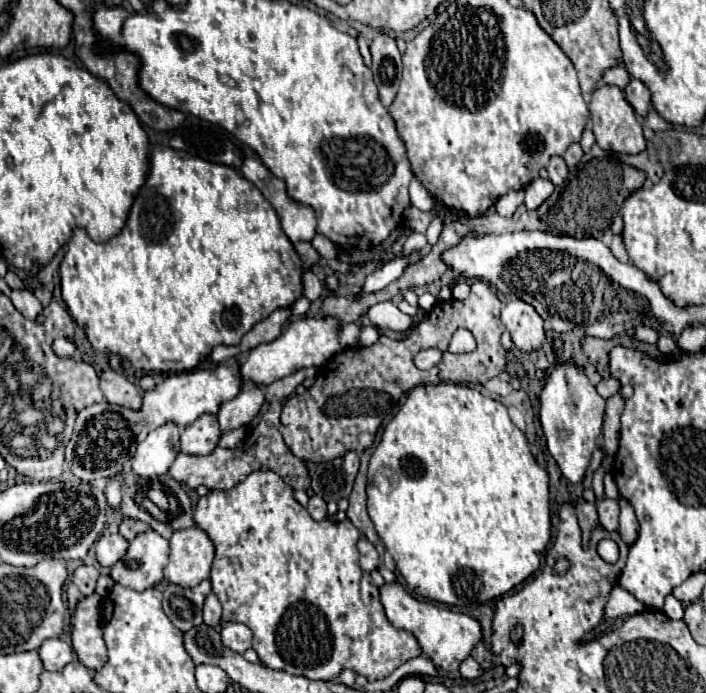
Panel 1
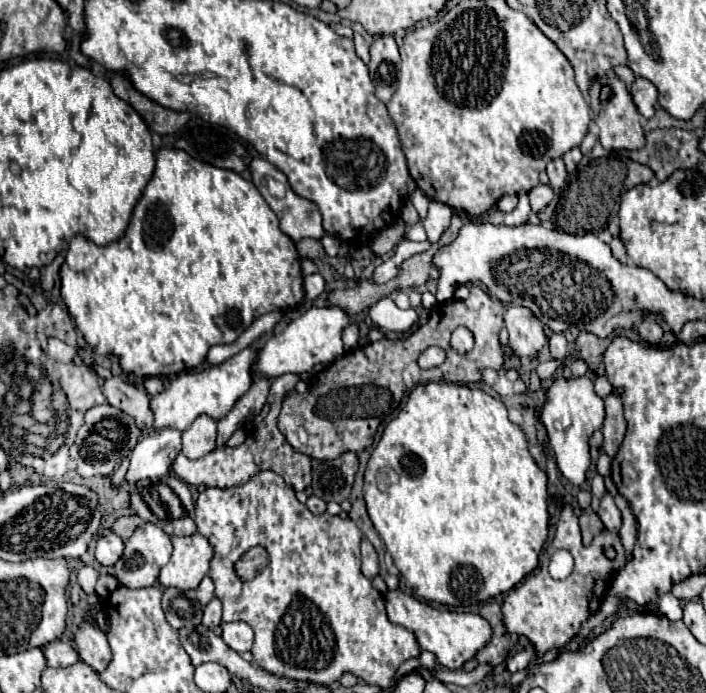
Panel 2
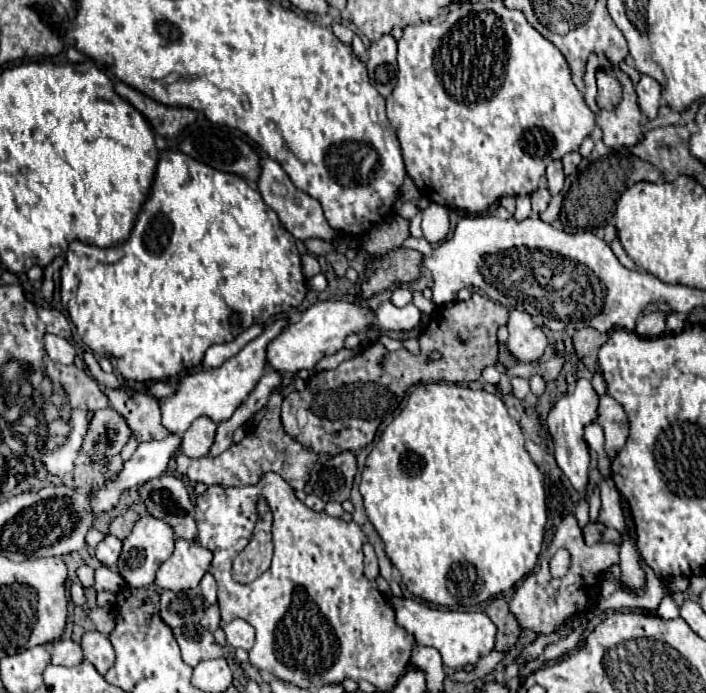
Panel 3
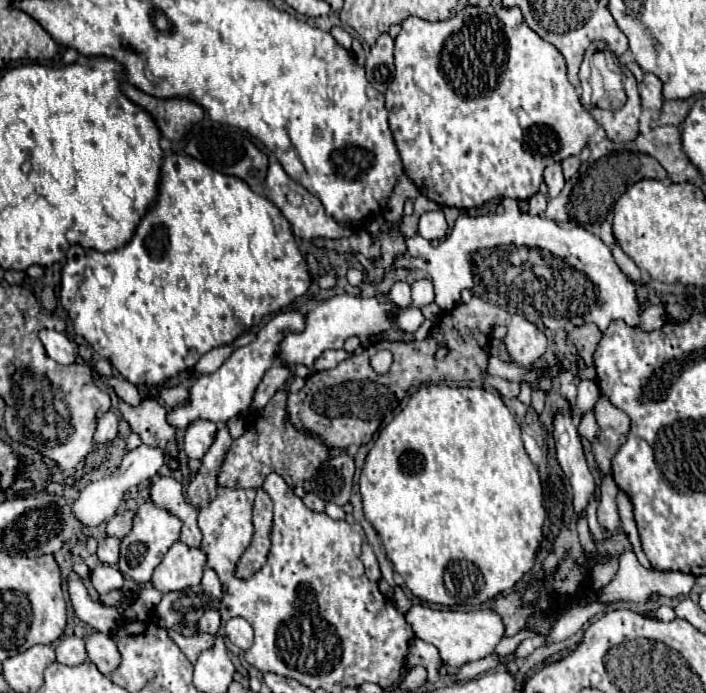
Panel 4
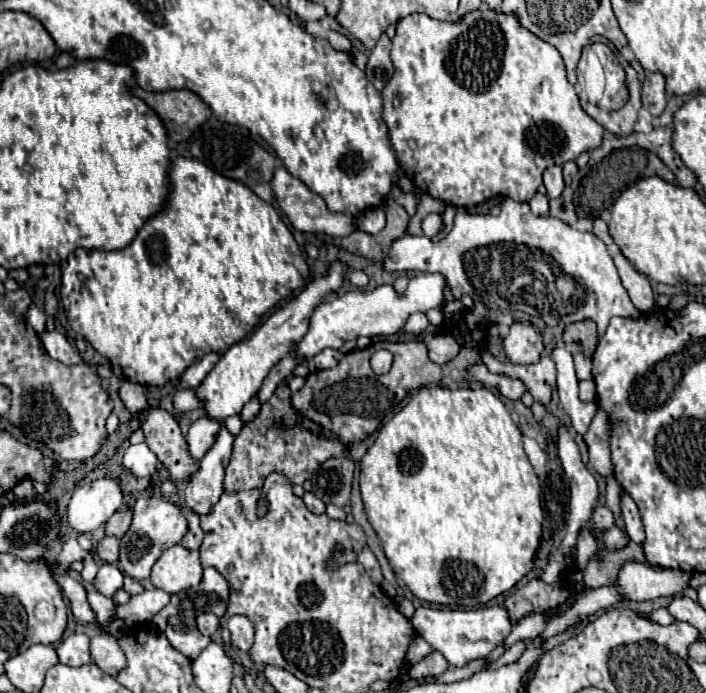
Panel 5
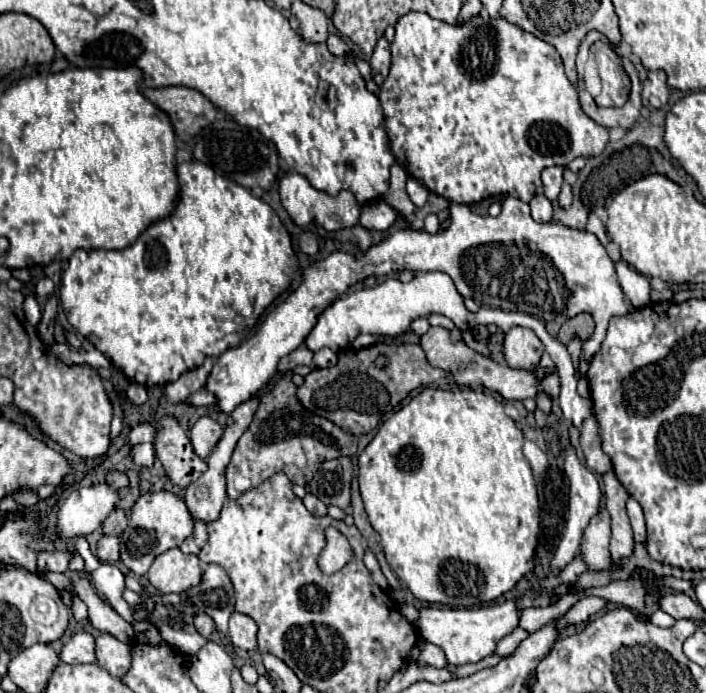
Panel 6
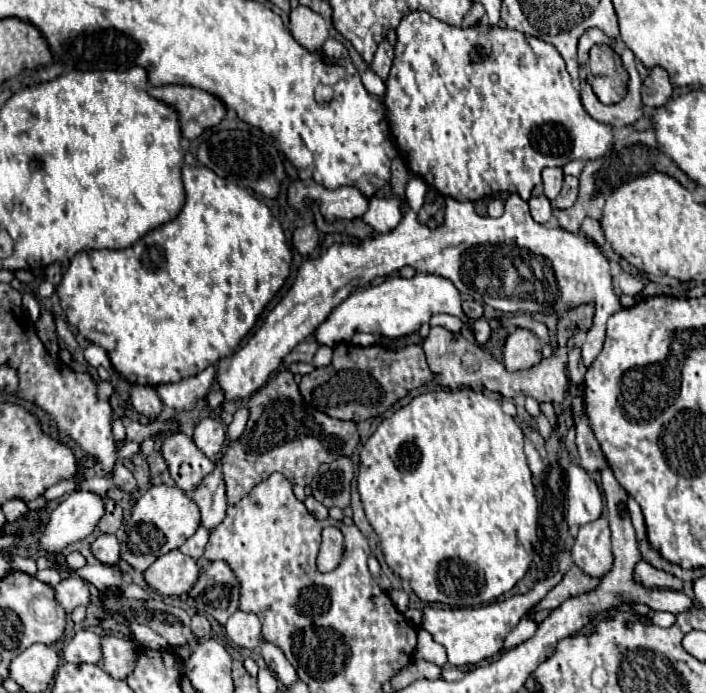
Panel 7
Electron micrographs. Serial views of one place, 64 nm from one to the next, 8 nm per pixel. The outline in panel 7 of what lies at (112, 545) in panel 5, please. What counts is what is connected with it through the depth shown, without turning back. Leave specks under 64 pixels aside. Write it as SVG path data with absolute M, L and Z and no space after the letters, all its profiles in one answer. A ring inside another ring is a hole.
M102 534L92 544L92 554L102 564L116 564L120 560L120 544L114 534Z

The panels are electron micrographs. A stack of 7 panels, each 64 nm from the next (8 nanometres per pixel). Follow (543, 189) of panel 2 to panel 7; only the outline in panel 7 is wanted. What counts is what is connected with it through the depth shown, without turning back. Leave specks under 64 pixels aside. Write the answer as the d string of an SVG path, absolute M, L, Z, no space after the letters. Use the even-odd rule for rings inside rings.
M534 196L530 198L530 214L538 224L546 224L552 218L552 204L546 196Z

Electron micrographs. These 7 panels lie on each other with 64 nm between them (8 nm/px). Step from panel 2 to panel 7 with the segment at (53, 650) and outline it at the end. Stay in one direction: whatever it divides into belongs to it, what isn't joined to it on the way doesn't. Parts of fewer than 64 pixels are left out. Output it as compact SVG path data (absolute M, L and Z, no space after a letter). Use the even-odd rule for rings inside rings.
M88 630L76 632L74 638L64 644L62 658L66 662L74 662L74 664L80 664L80 662L100 664L100 660L102 660L100 636L96 636L94 632L88 632Z

